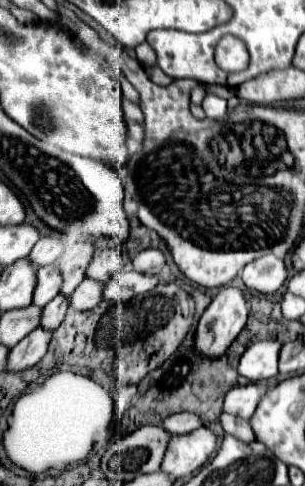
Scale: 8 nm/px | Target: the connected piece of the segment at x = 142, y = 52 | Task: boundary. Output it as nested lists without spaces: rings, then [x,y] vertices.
[[[144,42],[136,48],[136,54],[138,54],[138,60],[142,62],[142,66],[156,66],[156,52]]]

